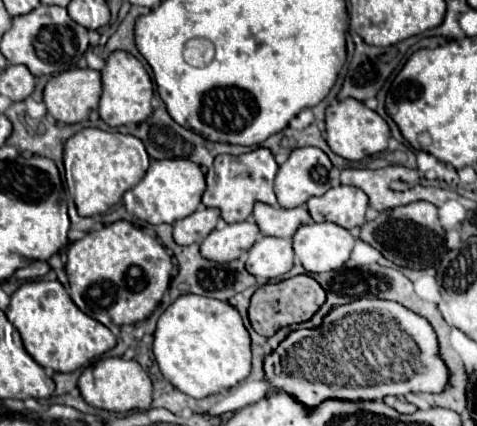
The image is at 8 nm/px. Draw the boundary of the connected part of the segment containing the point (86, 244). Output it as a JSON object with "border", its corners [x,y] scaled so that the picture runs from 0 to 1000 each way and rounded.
{"border":[[[241,519],[157,566],[140,589],[136,622],[153,711],[203,754],[212,754],[212,730],[220,730],[241,763],[308,749],[354,678],[358,631],[363,617],[350,585],[270,519]]]}

